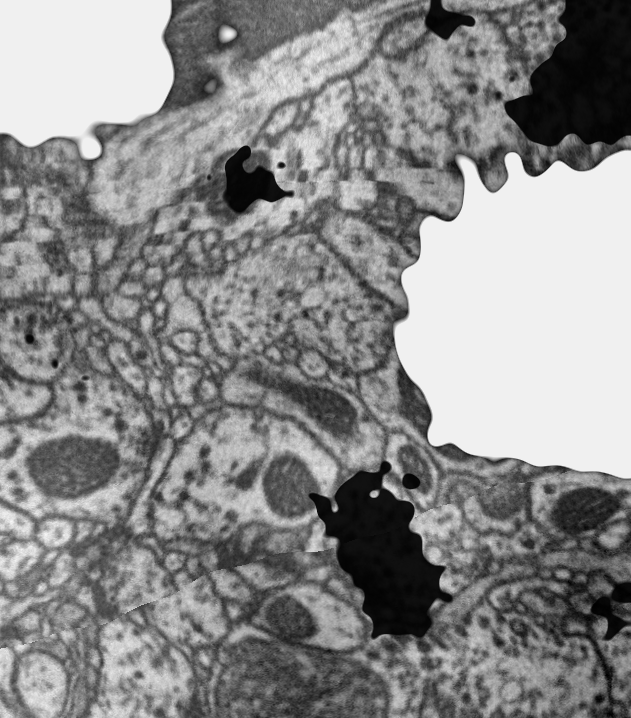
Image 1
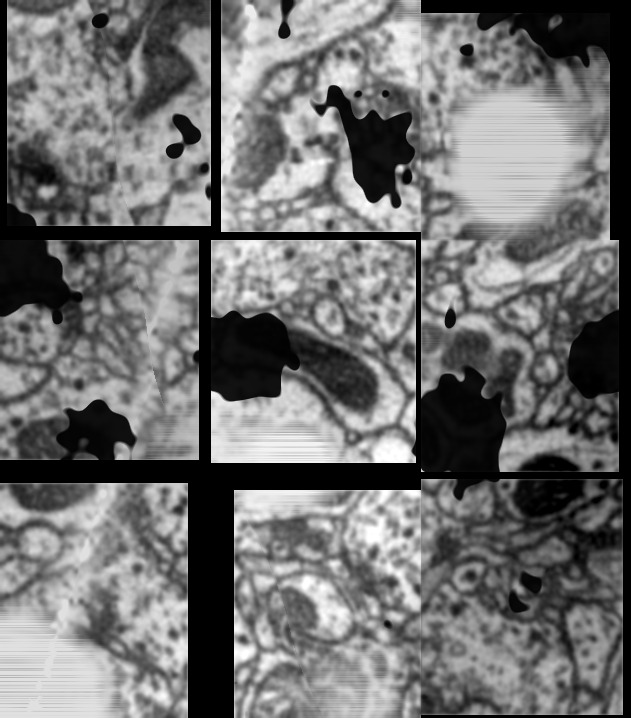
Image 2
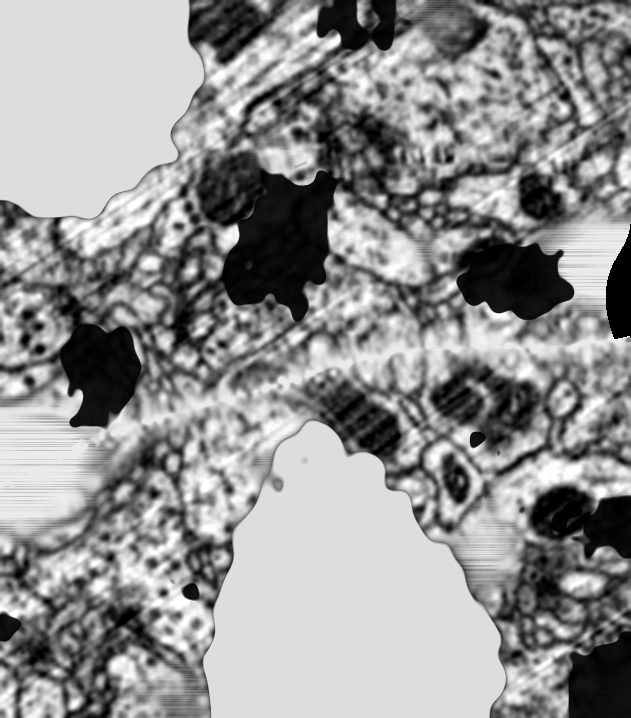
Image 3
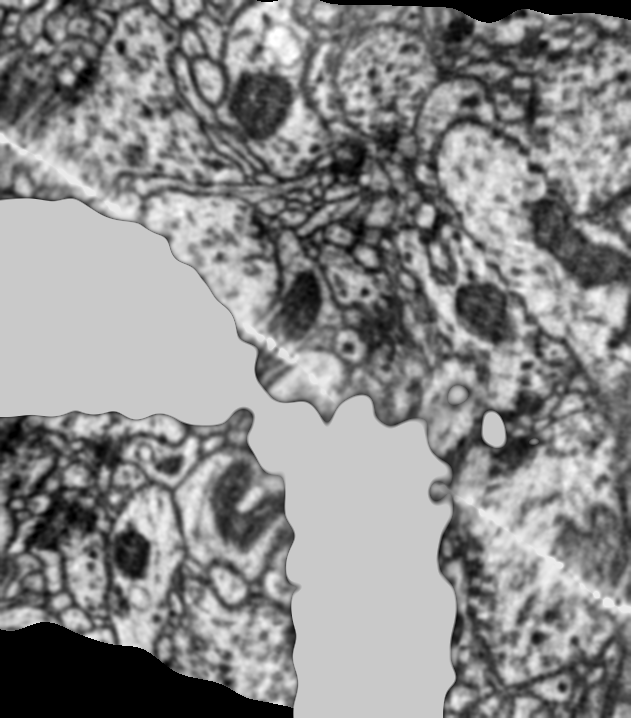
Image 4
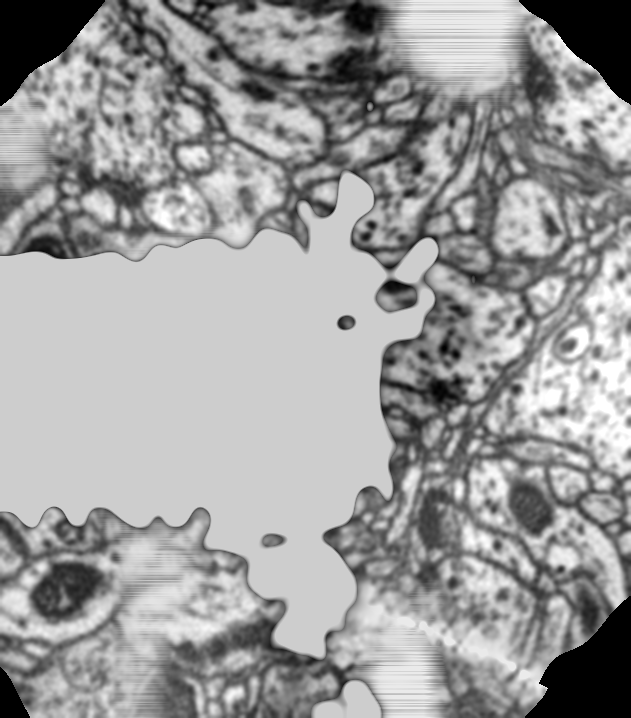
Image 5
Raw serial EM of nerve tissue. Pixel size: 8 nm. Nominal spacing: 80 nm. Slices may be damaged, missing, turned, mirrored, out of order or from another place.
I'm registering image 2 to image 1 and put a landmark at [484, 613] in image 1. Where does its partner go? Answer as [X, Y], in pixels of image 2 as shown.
[444, 597]

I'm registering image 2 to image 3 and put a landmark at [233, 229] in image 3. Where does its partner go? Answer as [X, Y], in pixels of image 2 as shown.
[250, 192]

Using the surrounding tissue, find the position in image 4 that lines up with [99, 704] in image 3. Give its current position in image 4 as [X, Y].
[8, 39]

